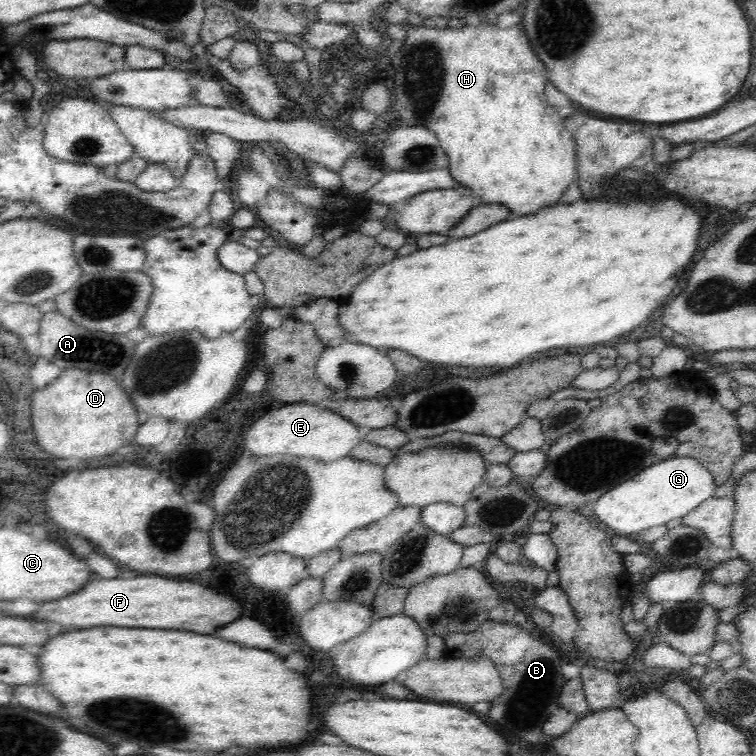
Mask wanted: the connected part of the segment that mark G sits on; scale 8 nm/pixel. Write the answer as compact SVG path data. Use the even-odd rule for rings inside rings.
M675 456L648 466L631 480L618 484L595 501L593 518L617 536L635 536L652 526L667 525L685 517L702 502L714 496L716 489L712 473L695 457Z

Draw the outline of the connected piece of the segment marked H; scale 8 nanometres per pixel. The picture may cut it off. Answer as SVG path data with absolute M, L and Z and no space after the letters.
M411 19L408 24L402 24L407 30L407 37L402 40L403 47L396 56L392 58L392 66L396 70L396 88L392 90L395 95L394 108L399 116L399 122L411 126L422 126L436 135L442 150L449 158L450 176L459 184L464 184L466 188L470 188L474 194L480 196L482 204L503 204L511 210L512 216L528 216L528 214L536 214L546 206L552 206L556 202L560 202L564 190L572 184L576 179L577 169L574 168L574 160L576 158L576 147L574 136L566 130L564 118L558 116L558 112L546 104L547 98L544 98L544 84L548 82L546 68L544 64L534 56L534 52L530 50L528 38L522 30L522 24L513 25L510 28L497 27L494 21L481 23L476 28L464 26L460 29L446 28L427 28L419 20Z

